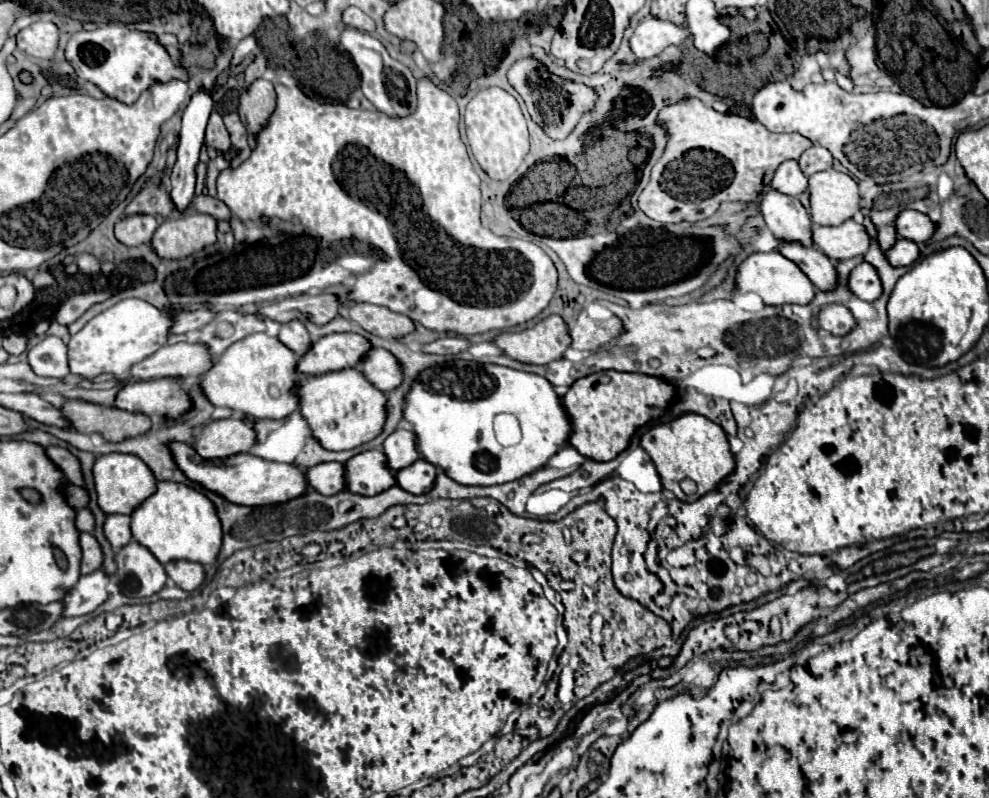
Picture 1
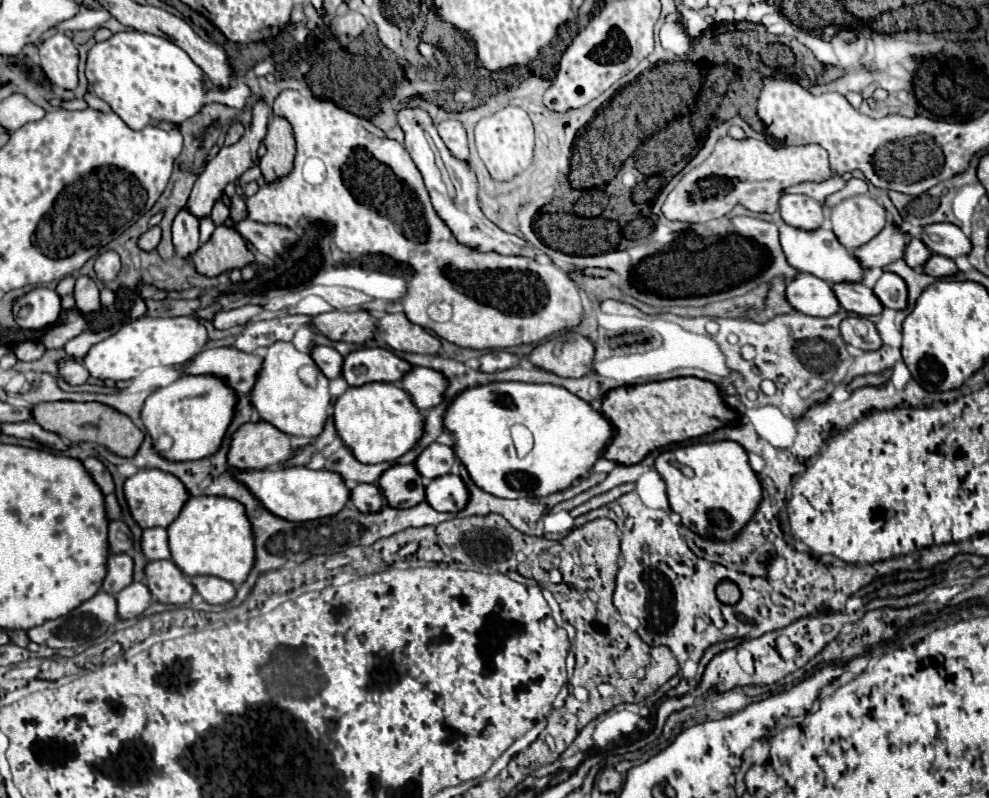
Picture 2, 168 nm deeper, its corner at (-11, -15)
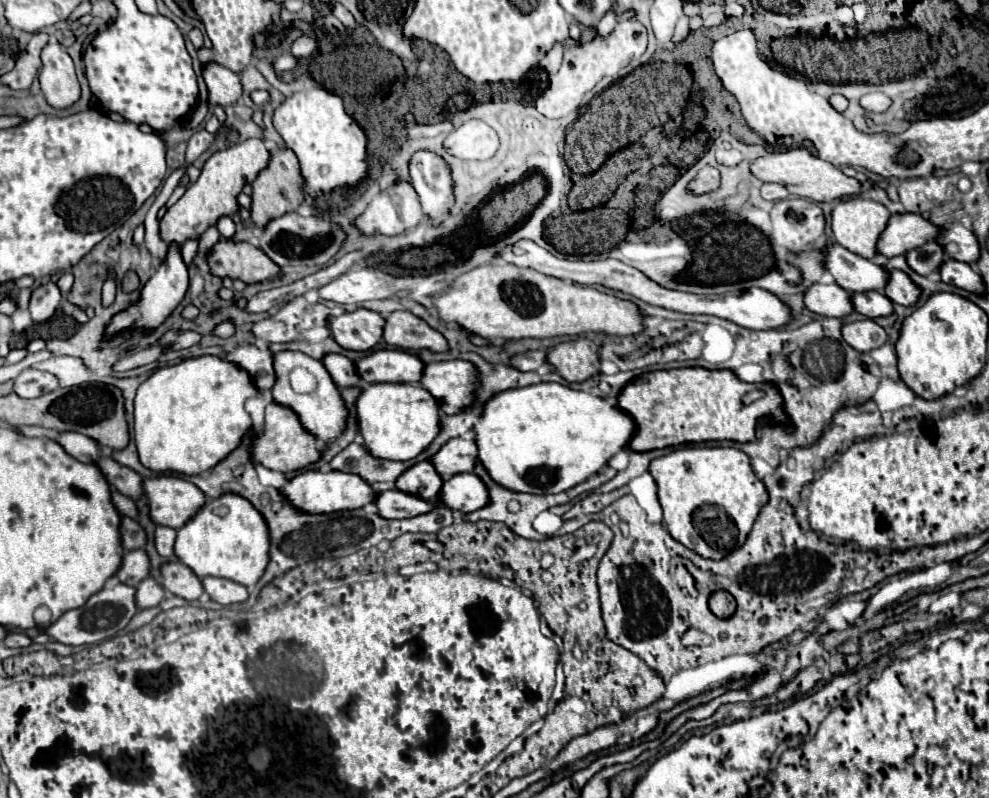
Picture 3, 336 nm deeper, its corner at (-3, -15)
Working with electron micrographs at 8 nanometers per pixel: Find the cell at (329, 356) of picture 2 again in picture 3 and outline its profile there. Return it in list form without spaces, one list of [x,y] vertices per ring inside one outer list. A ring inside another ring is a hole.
[[[329,354],[323,360],[325,368],[329,370],[329,374],[333,376],[335,384],[345,388],[345,386],[357,386],[359,384],[359,374],[355,372],[355,362],[349,360],[347,356],[341,354]]]

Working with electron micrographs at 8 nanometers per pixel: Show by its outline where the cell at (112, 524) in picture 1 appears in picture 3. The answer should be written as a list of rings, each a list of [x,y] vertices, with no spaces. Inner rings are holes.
[[[157,526],[155,544],[157,544],[157,550],[161,556],[171,558],[173,556],[173,544],[175,544],[175,530],[169,526]]]

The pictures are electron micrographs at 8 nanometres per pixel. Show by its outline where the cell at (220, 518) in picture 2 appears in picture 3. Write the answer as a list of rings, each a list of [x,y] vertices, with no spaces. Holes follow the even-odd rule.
[[[229,492],[209,500],[183,528],[177,530],[175,556],[199,578],[217,576],[239,582],[243,586],[251,586],[263,576],[267,568],[267,548],[269,532],[263,516],[247,498]]]

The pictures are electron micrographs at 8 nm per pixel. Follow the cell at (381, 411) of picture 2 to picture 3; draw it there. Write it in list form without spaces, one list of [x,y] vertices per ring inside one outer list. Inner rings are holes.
[[[371,384],[357,400],[357,418],[369,452],[387,460],[413,460],[441,432],[439,402],[421,384]]]

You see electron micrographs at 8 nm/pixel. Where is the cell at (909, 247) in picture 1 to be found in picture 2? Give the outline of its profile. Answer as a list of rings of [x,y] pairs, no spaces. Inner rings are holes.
[[[931,254],[929,260],[923,264],[921,268],[925,274],[929,276],[935,276],[935,278],[943,278],[943,276],[953,276],[957,272],[957,266],[945,258],[945,256],[939,256],[939,254]]]

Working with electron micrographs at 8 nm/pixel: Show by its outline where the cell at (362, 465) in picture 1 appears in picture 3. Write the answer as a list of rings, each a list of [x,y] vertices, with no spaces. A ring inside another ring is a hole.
[[[429,460],[415,464],[397,480],[399,490],[421,496],[425,500],[437,498],[441,486],[443,486],[443,478],[439,476],[439,472],[435,472],[435,466]]]

